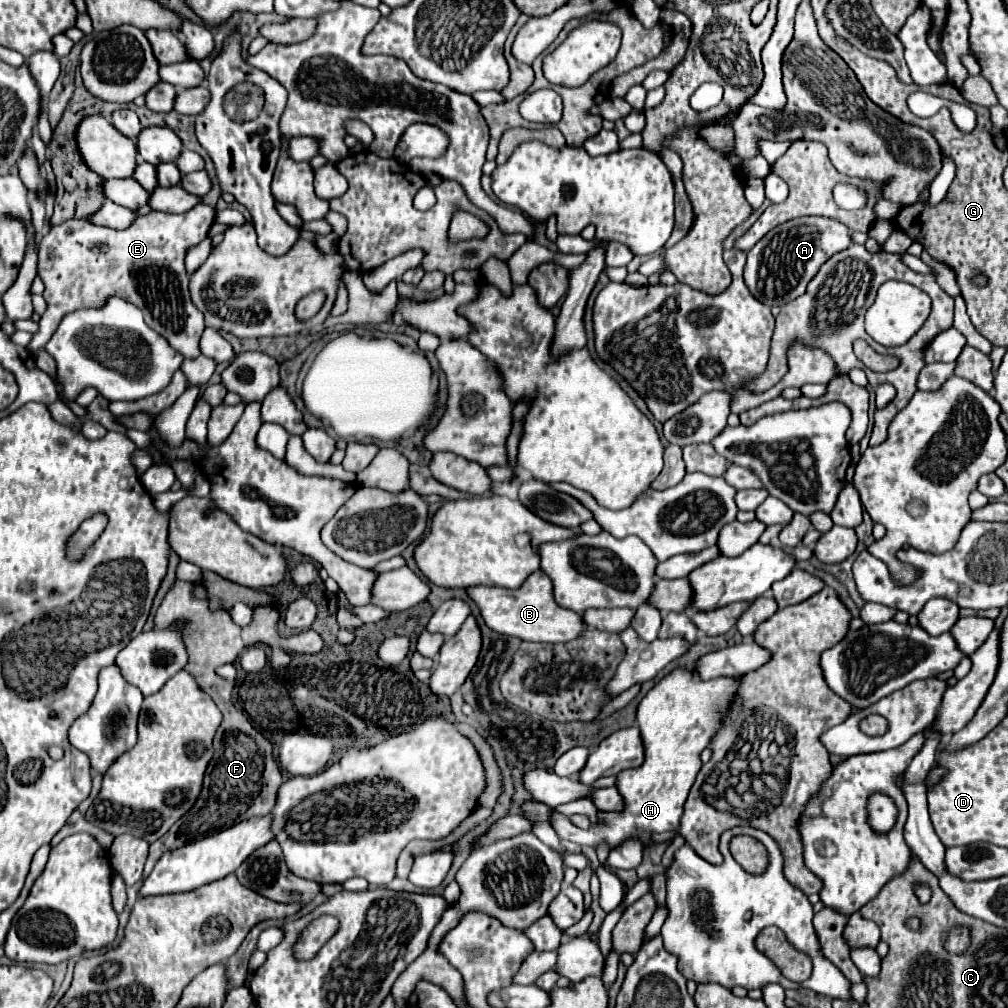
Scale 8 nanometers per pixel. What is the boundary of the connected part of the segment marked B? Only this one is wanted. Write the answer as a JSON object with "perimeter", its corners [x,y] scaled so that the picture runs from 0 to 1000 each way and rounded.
{"perimeter":[[[533,567],[523,573],[523,577],[513,585],[503,583],[487,583],[487,581],[469,581],[463,583],[465,591],[477,603],[477,609],[483,621],[495,629],[513,631],[523,637],[541,637],[541,639],[557,639],[574,633],[580,625],[578,611],[566,605],[553,601],[547,589],[547,575],[543,569]]]}

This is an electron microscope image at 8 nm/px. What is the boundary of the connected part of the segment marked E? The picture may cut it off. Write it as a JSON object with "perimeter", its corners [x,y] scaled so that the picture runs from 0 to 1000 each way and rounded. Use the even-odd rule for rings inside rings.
{"perimeter":[[[197,202],[182,212],[166,212],[166,210],[150,210],[146,214],[138,214],[130,226],[126,228],[112,228],[94,224],[86,218],[66,218],[59,224],[53,224],[47,234],[43,234],[39,244],[39,274],[45,282],[43,296],[47,298],[47,308],[39,317],[39,329],[33,331],[33,337],[29,341],[31,351],[37,351],[45,343],[45,339],[51,335],[51,331],[57,327],[63,313],[68,310],[86,306],[86,304],[104,304],[106,296],[118,294],[130,302],[134,302],[142,313],[148,325],[152,325],[156,331],[168,337],[170,343],[174,343],[176,349],[180,349],[184,355],[195,355],[197,349],[197,335],[203,327],[201,312],[191,304],[188,294],[188,274],[184,270],[184,252],[189,244],[195,244],[201,240],[207,232],[207,226],[213,220],[215,208],[207,202]]]}

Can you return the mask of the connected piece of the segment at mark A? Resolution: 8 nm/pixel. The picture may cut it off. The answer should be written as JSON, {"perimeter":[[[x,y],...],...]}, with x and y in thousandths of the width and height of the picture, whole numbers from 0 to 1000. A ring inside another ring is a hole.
{"perimeter":[[[795,214],[761,230],[741,252],[739,282],[745,292],[761,304],[777,304],[793,296],[813,264],[826,252],[844,244],[844,226],[828,216]]]}

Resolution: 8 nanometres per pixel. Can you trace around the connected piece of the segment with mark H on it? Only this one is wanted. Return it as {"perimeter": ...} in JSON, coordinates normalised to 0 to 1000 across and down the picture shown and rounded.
{"perimeter":[[[689,661],[670,663],[658,671],[632,700],[632,720],[640,736],[640,756],[634,762],[612,768],[612,782],[620,794],[620,804],[614,808],[596,806],[594,812],[600,819],[586,819],[584,823],[572,821],[564,812],[549,810],[547,817],[555,831],[584,839],[602,833],[610,841],[624,829],[640,831],[644,825],[672,823],[682,788],[695,764],[693,748],[705,740],[717,714],[723,710],[733,681],[735,675],[731,671],[717,671],[701,677],[693,675]]]}

